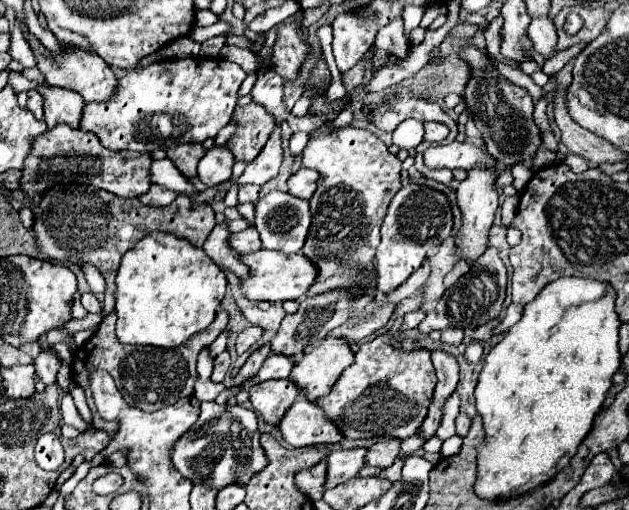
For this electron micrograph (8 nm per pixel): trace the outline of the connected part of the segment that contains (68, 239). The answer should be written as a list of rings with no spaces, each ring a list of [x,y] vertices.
[[[58,186],[58,190],[46,190],[38,206],[30,206],[34,212],[32,234],[40,252],[52,262],[68,262],[74,266],[92,264],[106,278],[104,292],[104,314],[114,310],[114,290],[116,272],[120,258],[138,240],[142,240],[152,230],[172,232],[176,236],[188,238],[194,246],[202,246],[214,226],[214,210],[210,204],[194,204],[186,196],[178,196],[170,206],[144,206],[138,198],[118,198],[106,190],[94,186]]]

